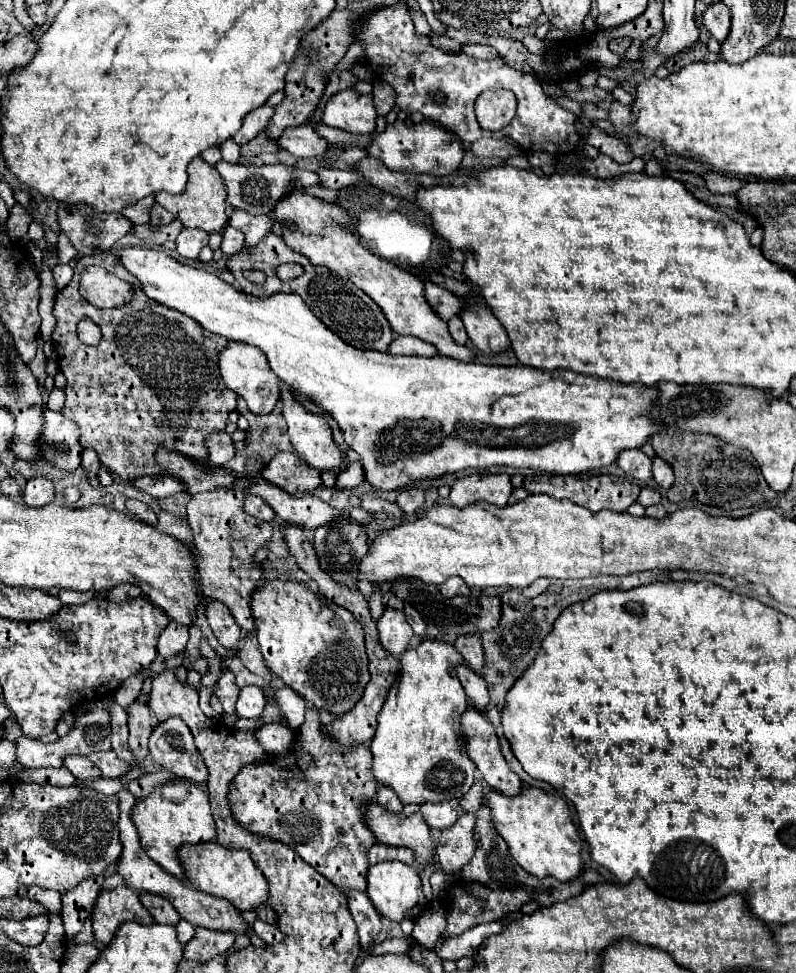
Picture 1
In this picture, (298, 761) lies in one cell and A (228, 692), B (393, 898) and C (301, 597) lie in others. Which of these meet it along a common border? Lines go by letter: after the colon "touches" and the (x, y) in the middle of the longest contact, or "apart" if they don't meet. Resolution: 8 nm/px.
A: apart
B: touches (366, 878)
C: touches (314, 706)

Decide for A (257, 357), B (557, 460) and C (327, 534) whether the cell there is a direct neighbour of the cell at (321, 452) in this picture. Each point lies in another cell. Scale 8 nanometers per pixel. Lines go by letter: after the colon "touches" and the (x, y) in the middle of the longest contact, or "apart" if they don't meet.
A: touches (280, 390)
B: touches (289, 386)
C: apart

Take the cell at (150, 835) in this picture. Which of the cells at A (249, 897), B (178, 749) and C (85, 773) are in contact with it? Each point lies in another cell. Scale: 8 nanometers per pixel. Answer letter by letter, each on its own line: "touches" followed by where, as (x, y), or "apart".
A: touches (184, 844)
B: touches (189, 780)
C: apart

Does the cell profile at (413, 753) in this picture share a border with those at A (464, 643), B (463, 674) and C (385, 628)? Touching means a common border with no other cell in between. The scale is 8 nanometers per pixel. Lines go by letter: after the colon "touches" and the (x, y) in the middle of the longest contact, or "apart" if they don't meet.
A: touches (459, 653)
B: touches (460, 682)
C: touches (405, 651)

